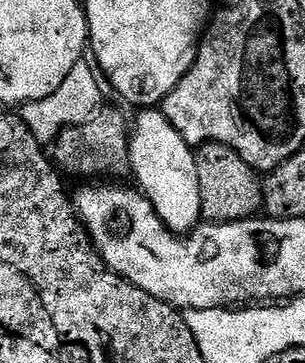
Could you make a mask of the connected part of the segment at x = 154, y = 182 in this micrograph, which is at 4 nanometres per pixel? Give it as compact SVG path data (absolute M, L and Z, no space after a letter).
M148 107L137 113L140 114L136 121L134 117L131 122L128 135L128 164L134 177L136 173L135 184L152 204L167 229L177 235L187 235L202 221L193 146L188 145L186 139L178 135L178 131L174 131L163 112Z

